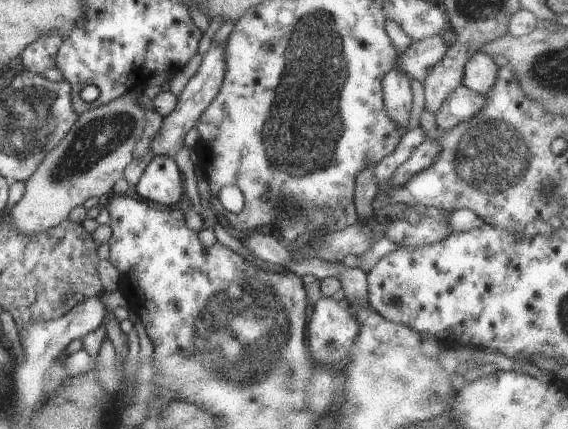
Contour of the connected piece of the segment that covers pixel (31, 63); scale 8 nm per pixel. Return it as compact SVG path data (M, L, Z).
M54 32L31 42L21 54L25 70L40 74L44 70L54 68L57 52L63 39L62 35Z

